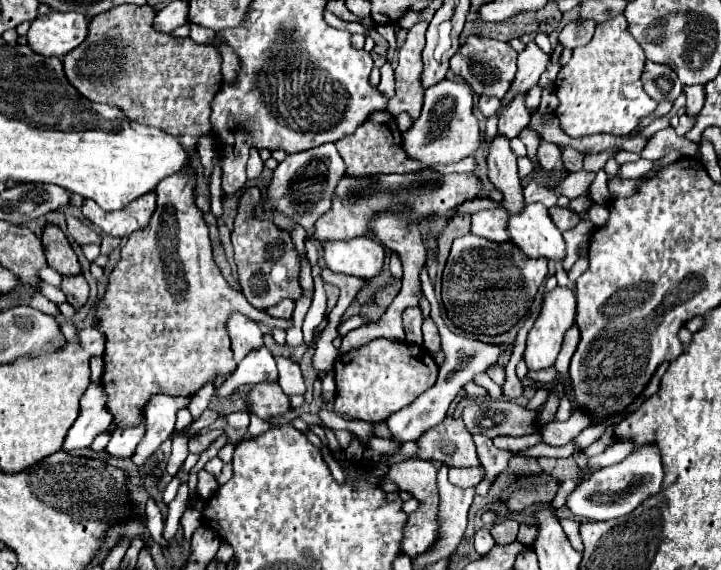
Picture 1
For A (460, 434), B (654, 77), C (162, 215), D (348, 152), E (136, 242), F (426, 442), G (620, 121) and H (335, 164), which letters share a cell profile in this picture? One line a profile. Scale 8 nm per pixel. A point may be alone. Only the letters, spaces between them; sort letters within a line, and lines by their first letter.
A F
B
C E
D
G
H

